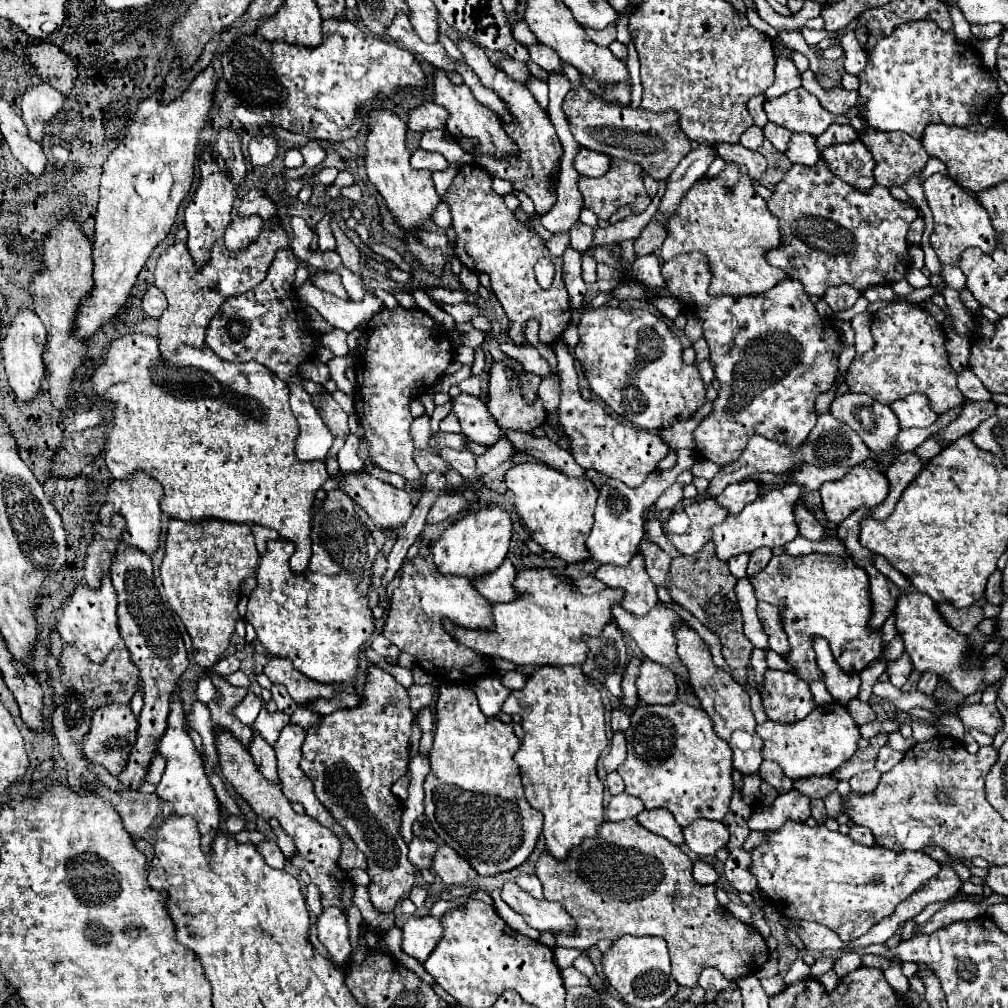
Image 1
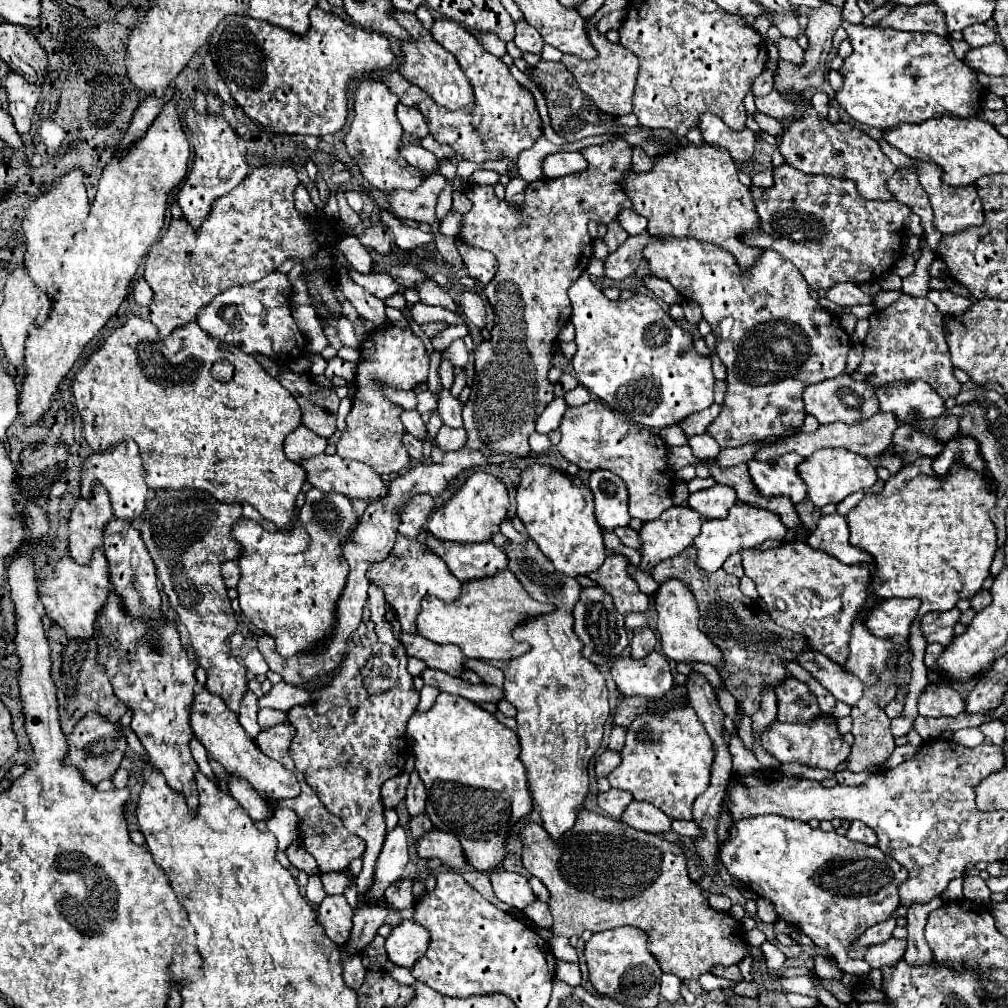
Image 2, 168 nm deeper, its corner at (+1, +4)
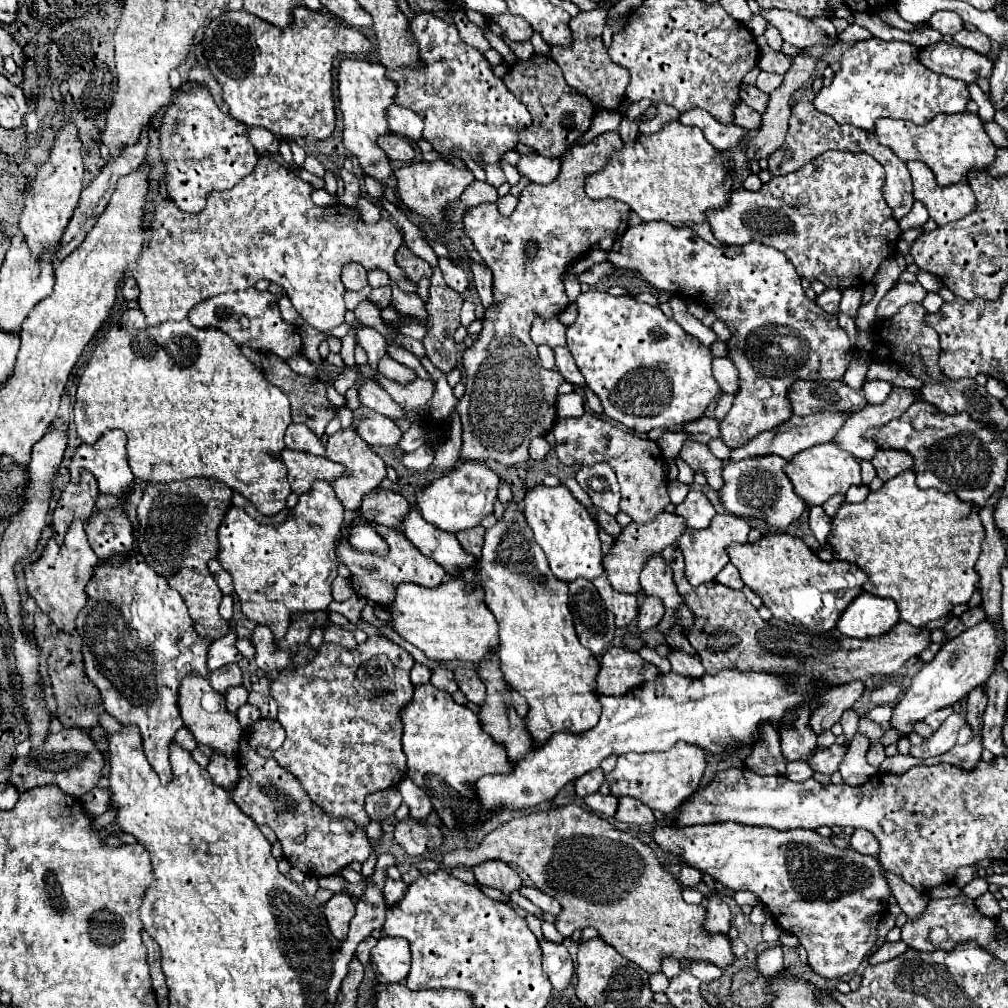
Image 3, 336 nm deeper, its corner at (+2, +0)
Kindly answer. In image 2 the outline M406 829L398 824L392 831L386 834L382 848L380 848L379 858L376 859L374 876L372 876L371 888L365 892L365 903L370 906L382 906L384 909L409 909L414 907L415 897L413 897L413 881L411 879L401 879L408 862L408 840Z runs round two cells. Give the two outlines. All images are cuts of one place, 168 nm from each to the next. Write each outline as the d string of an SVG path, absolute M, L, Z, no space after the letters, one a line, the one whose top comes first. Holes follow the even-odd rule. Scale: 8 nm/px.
M398 824L386 834L379 858L376 859L371 888L365 892L365 903L382 906L391 911L394 907L385 899L385 890L402 877L408 862L408 840L406 829Z
M401 879L394 881L394 883L385 890L385 899L395 909L409 909L414 907L415 897L413 897L413 881L411 879Z

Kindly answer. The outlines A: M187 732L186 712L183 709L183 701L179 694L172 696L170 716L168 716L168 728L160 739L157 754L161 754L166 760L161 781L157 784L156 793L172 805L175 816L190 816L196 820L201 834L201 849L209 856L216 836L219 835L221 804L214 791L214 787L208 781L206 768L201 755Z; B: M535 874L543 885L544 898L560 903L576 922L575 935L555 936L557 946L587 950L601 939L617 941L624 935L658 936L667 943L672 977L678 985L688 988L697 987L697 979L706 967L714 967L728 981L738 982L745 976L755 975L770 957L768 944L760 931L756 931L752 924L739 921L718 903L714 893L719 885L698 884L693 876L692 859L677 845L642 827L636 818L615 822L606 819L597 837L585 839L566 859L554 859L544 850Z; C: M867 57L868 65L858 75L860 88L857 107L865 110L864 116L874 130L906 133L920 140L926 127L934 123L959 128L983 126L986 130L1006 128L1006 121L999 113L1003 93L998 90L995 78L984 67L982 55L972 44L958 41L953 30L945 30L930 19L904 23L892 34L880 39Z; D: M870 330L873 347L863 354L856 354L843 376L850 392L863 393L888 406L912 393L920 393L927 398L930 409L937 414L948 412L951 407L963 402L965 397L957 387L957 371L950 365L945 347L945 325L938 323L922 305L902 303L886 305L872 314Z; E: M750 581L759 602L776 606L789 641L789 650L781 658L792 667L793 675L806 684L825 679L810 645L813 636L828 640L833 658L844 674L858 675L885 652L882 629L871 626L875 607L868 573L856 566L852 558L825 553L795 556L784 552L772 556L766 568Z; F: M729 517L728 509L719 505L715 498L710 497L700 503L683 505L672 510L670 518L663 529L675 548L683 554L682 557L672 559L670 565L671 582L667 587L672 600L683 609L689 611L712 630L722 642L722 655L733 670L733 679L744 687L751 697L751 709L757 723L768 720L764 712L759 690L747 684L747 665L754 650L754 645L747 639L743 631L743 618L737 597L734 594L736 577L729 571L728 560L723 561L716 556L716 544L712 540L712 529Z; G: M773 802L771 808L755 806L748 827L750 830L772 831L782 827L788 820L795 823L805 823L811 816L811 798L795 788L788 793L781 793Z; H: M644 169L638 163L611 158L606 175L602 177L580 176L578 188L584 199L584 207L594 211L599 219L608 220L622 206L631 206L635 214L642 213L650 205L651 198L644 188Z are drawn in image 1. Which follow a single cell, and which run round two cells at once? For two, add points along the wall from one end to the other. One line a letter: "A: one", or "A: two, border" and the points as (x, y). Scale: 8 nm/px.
A: one
B: one
C: one
D: one
E: one
F: two, border (711, 540), (691, 554), (683, 555)
G: one
H: one

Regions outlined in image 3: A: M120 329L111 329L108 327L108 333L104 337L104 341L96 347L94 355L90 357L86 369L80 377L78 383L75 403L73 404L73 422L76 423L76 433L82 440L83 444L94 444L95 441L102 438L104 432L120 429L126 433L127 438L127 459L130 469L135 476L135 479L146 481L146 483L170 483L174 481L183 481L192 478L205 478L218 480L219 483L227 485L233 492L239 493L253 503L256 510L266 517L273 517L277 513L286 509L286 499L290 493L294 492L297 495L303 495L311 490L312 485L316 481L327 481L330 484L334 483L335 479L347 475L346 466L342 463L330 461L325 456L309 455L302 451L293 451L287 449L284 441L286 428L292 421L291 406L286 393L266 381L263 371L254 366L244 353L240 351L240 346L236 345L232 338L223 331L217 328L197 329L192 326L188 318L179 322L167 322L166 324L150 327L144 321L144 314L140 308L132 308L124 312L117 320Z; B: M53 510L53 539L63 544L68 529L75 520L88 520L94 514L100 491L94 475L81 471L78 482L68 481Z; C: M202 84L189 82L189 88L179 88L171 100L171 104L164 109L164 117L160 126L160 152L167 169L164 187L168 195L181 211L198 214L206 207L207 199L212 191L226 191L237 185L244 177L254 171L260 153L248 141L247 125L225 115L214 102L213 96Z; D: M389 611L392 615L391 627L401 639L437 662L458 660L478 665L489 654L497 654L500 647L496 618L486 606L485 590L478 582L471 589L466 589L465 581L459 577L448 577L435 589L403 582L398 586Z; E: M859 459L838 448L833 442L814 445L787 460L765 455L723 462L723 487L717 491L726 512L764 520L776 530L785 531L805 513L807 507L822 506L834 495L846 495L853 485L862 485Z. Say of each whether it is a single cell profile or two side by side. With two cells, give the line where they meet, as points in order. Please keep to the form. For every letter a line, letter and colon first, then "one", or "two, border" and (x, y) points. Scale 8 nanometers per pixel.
A: two, border (285, 448), (281, 451), (280, 458), (285, 464), (287, 481), (292, 491)
B: one
C: one
D: one
E: two, border (789, 460), (783, 466), (783, 470), (794, 492), (808, 506)

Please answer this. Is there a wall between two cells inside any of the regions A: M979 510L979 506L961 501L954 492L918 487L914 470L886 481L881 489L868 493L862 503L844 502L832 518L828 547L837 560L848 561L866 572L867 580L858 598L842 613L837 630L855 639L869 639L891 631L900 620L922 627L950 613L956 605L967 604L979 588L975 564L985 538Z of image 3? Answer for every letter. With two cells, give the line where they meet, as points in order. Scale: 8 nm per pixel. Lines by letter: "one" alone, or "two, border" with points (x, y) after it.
A: two, border (863, 590), (865, 589), (877, 596), (890, 598), (895, 603), (901, 619)

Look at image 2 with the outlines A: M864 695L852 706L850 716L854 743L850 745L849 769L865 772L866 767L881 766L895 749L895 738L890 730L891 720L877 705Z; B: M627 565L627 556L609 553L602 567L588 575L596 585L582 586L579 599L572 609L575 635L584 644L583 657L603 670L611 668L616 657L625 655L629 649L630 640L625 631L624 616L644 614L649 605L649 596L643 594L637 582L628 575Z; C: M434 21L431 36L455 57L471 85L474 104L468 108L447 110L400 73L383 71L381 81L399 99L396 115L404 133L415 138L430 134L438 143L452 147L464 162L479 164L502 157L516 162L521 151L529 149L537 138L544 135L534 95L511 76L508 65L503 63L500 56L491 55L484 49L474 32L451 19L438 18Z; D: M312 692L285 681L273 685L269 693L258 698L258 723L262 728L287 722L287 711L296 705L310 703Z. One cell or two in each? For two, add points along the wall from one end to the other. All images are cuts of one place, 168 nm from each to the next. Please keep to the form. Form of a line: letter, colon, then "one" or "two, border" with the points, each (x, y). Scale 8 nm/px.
A: one
B: two, border (596, 585), (602, 586), (609, 593), (614, 606), (624, 615)
C: two, border (399, 102), (402, 102), (407, 107), (415, 107), (421, 113), (429, 133)
D: two, border (258, 710), (267, 707), (286, 712)

